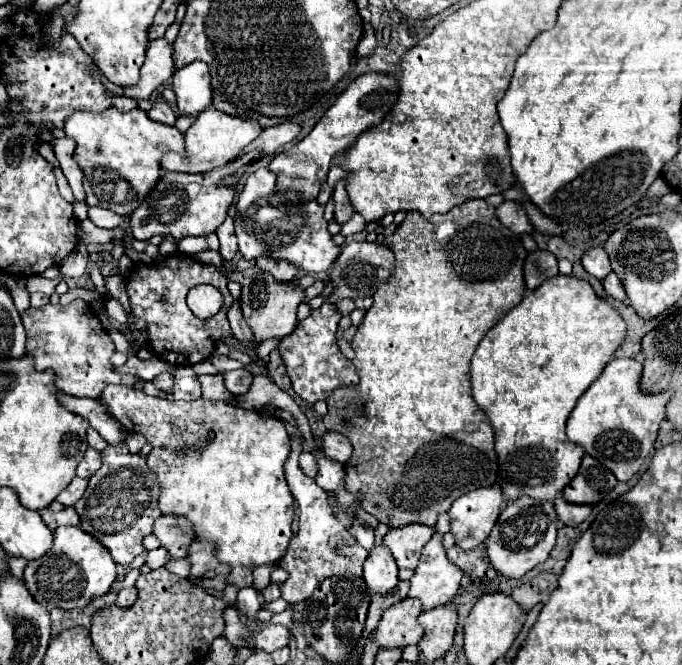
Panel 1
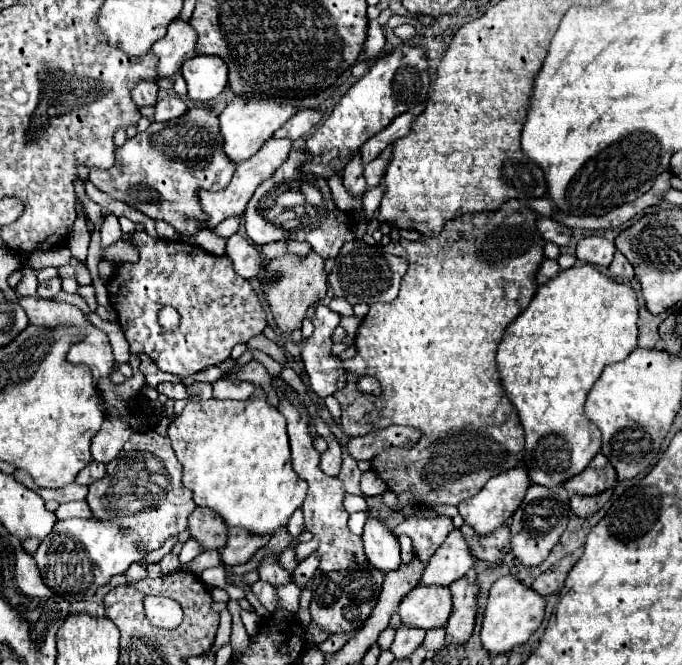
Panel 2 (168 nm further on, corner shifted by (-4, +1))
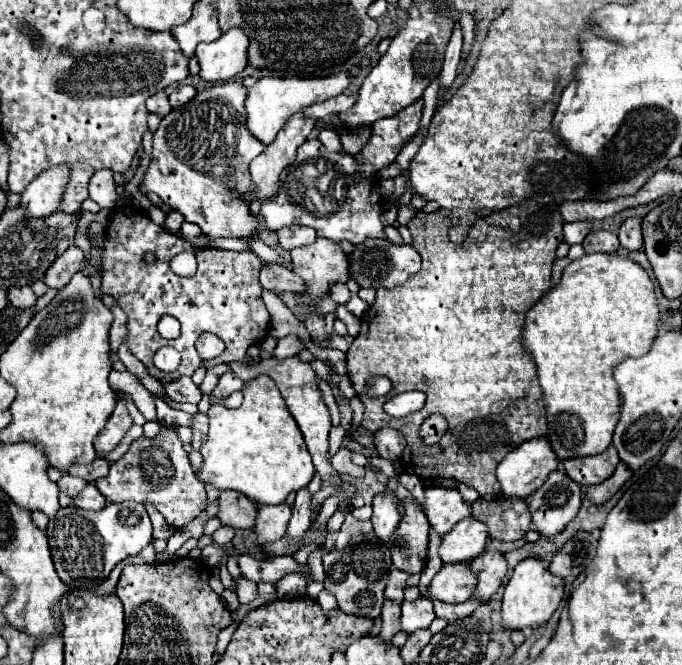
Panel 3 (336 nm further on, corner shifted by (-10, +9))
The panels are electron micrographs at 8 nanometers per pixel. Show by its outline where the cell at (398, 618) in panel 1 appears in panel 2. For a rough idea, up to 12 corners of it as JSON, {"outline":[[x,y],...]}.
{"outline":[[417,585],[399,605],[401,623],[435,629],[451,615],[451,591]]}

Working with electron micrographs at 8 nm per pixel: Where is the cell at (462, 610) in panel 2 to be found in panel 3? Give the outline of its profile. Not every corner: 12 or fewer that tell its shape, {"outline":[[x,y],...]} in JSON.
{"outline":[[483,551],[469,563],[473,597],[487,603],[507,573],[505,557]]}

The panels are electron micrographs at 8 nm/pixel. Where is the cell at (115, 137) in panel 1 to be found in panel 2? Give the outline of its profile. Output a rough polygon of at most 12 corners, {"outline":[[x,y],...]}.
{"outline":[[201,105],[151,123],[89,181],[193,237],[235,163]]}

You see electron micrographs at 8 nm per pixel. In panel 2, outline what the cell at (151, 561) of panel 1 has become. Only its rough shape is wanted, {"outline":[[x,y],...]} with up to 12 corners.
{"outline":[[189,539],[179,553],[181,565],[187,565],[203,545],[197,539]]}

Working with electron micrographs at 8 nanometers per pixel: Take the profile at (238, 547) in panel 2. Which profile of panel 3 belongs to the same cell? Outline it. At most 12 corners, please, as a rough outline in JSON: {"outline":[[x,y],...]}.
{"outline":[[259,507],[253,525],[255,545],[285,535],[291,507]]}

